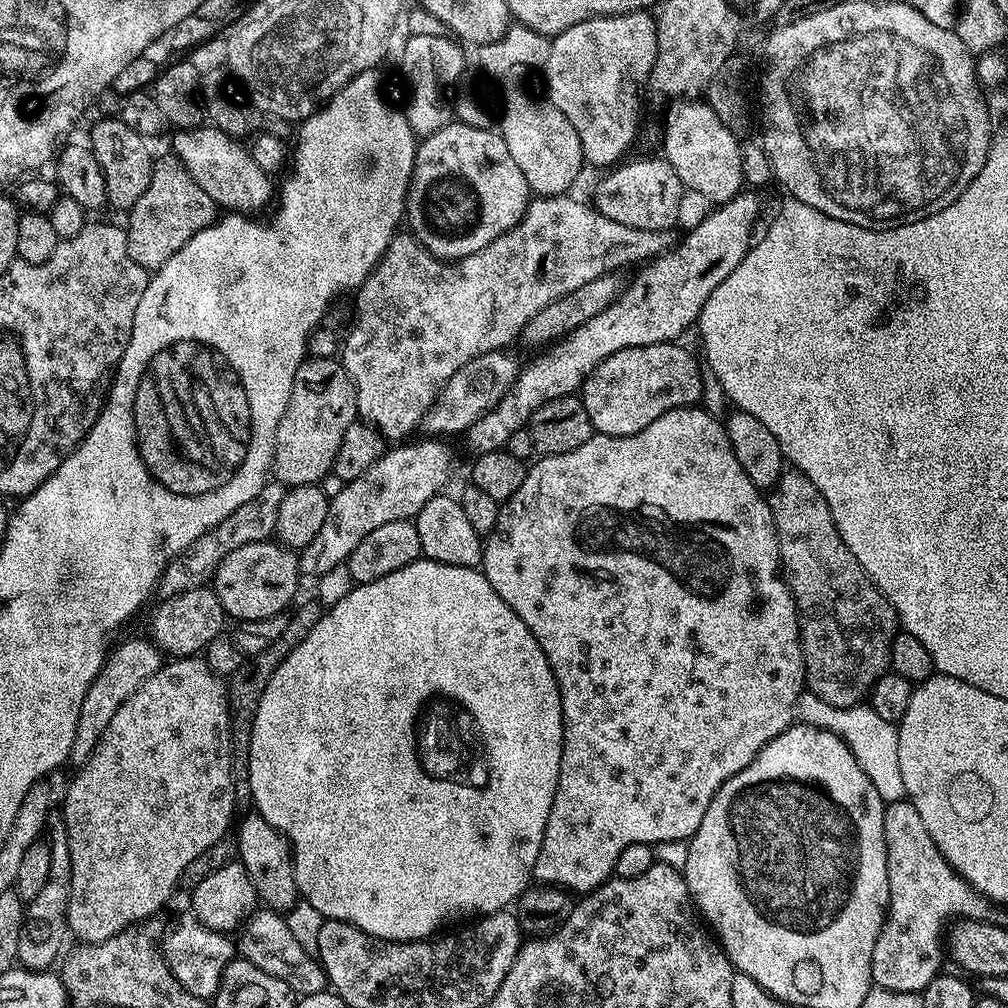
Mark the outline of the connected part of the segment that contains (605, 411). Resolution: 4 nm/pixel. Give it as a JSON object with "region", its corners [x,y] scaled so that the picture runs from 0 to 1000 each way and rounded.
{"region":[[[664,339],[613,347],[583,372],[577,382],[577,396],[594,432],[628,433],[641,427],[649,415],[657,415],[670,405],[686,405],[693,398],[690,396],[698,389],[695,358],[690,358],[677,342]]]}

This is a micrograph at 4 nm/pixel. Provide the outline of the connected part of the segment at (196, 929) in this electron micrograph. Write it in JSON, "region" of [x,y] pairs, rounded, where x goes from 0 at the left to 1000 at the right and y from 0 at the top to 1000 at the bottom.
{"region":[[[186,911],[176,921],[168,920],[161,933],[163,953],[173,970],[188,986],[209,993],[213,989],[224,958],[235,947],[236,940],[229,928],[213,925],[193,911]]]}

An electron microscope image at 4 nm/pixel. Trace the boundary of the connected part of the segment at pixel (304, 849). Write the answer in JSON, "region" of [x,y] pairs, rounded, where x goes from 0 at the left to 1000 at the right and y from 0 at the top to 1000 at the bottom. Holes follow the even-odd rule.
{"region":[[[420,554],[373,576],[350,581],[338,596],[328,600],[327,607],[329,611],[322,610],[319,618],[312,621],[312,625],[288,645],[276,665],[272,665],[256,696],[246,737],[246,786],[257,810],[264,812],[272,823],[286,832],[295,886],[321,911],[345,913],[363,927],[380,933],[419,933],[436,926],[447,909],[472,911],[503,902],[520,888],[528,873],[530,855],[538,839],[554,780],[560,739],[560,709],[554,677],[538,641],[534,641],[534,633],[530,633],[526,621],[494,593],[479,566]],[[464,706],[480,733],[480,742],[475,728],[464,726]],[[476,770],[484,770],[481,782],[476,782]]]}

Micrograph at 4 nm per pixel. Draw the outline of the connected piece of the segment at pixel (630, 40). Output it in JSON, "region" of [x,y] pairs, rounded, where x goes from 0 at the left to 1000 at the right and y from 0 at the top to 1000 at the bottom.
{"region":[[[636,10],[618,16],[588,16],[546,40],[545,57],[538,66],[540,83],[544,86],[542,98],[569,125],[580,160],[592,163],[595,169],[614,164],[631,139],[635,83],[637,87],[642,80],[653,50],[651,21],[643,15]]]}

